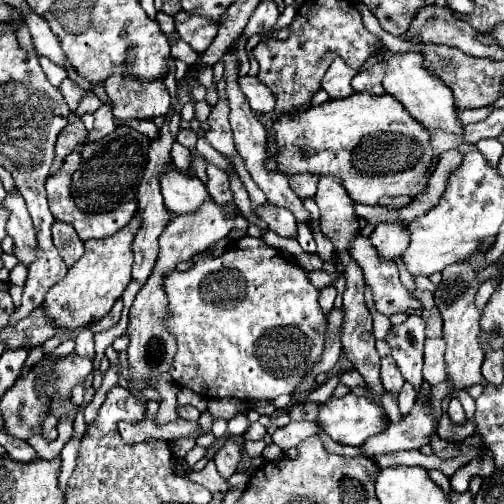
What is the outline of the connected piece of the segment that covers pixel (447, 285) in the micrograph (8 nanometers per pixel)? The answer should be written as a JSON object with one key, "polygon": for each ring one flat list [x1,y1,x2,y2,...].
{"polygon":[[462,262,450,264,448,268,444,268,442,276,444,278,438,286,438,292,434,294,434,302,444,318,444,340,446,340,444,360,446,360,446,374,448,374,446,380,452,384,454,390,466,390,482,382,480,364,484,360,484,352,478,344,480,310,474,306,474,296,480,284,476,280,476,272]]}

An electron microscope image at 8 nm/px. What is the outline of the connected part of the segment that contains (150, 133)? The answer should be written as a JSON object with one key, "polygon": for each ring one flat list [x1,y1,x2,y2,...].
{"polygon":[[115,118,115,123,117,125,129,126,135,129,136,131,140,132,141,134,149,137,150,140,154,140,159,136,159,132,157,131,157,128,153,120,144,121,144,120,137,120,137,119,129,119,127,121,123,121]]}

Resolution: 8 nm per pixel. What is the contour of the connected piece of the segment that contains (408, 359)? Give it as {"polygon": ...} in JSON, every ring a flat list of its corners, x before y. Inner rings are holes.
{"polygon":[[416,314,408,316,406,322,394,326,386,336,392,356,396,360,398,370,402,372,404,380,410,382,420,394,424,378,422,378,422,350,424,350,424,320]]}

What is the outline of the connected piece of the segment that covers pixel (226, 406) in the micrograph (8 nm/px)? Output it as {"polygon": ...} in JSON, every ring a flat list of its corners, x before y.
{"polygon":[[210,400,208,402,208,410,212,412,214,418,224,418,230,420,236,412,244,412,248,410,248,404,244,402,236,402,236,400]]}

